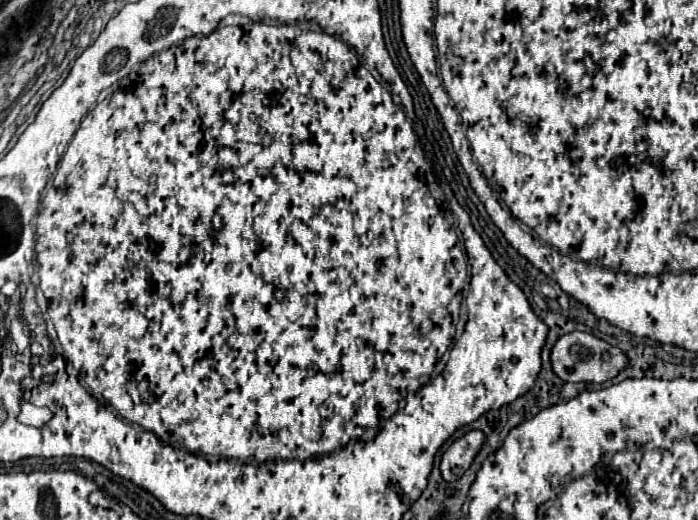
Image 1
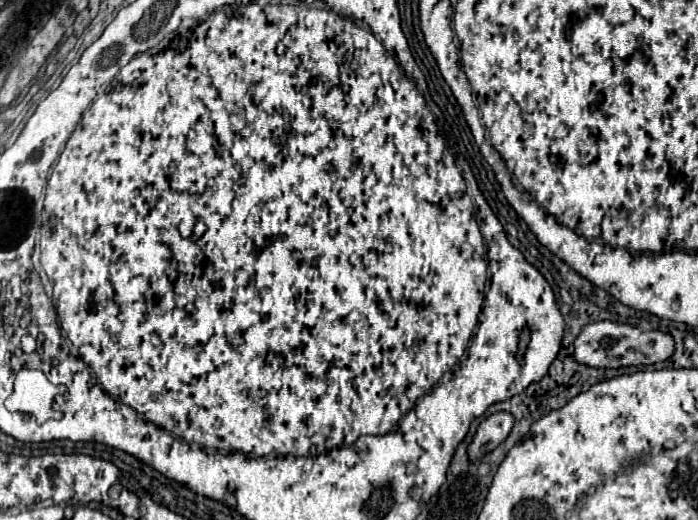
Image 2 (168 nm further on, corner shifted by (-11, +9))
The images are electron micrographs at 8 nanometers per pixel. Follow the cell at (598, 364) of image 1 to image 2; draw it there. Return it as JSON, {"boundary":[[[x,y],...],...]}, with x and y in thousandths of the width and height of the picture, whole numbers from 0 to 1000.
{"boundary":[[[875,615],[841,623],[824,654],[824,688],[832,700],[852,708],[890,708],[890,704],[927,704],[958,692],[967,677],[967,654],[961,642],[933,635],[921,638],[904,623],[887,623]]]}

